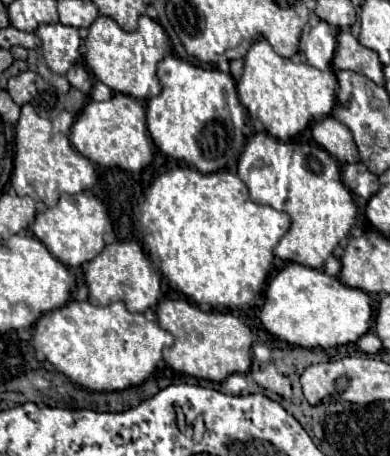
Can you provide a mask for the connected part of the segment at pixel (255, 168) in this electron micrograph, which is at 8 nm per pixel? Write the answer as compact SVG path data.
M256 133L244 147L240 159L238 159L238 177L244 181L244 185L250 191L250 199L258 205L268 205L274 209L280 209L290 215L292 225L288 233L278 241L274 247L274 255L282 261L300 263L306 267L320 269L328 255L332 255L334 247L350 235L350 229L356 225L356 205L352 201L350 191L344 187L340 179L340 167L338 161L332 159L320 145L314 143L284 143L278 139L272 139L268 133Z

